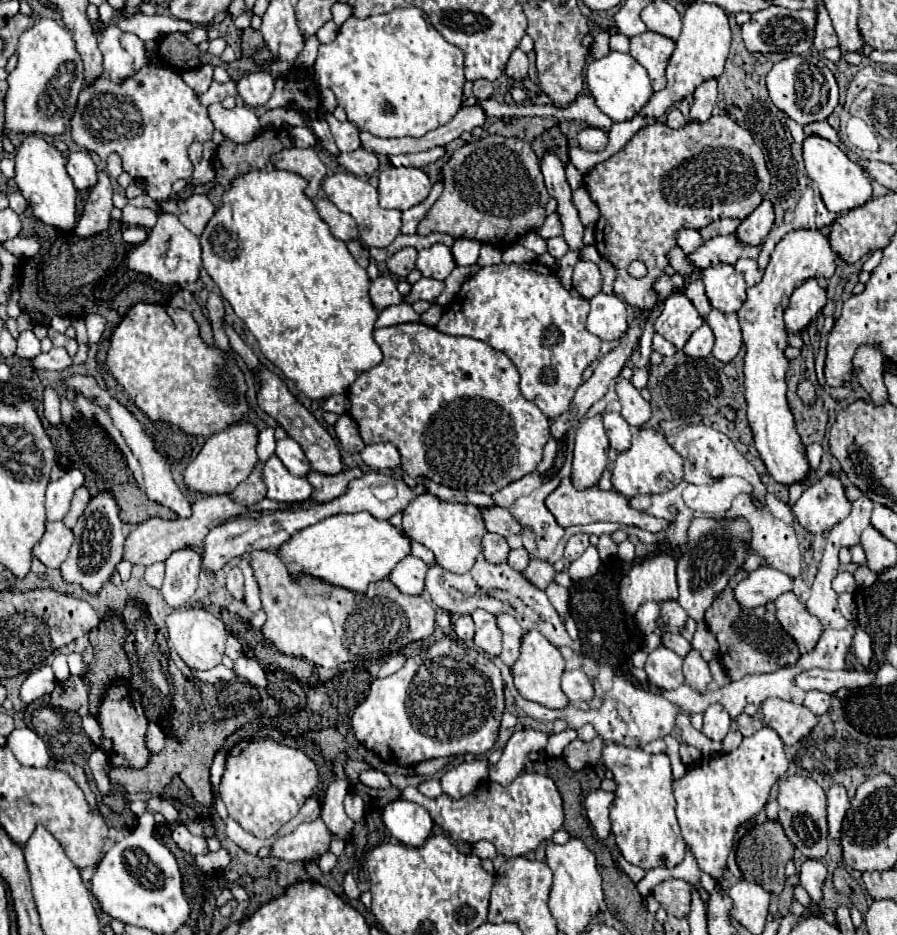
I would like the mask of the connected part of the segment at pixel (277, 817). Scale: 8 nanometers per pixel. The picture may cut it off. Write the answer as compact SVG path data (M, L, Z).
M244 740L228 754L228 768L220 784L220 792L228 814L254 836L274 836L288 820L298 814L298 808L312 796L318 784L314 762L300 750L280 746L272 740Z

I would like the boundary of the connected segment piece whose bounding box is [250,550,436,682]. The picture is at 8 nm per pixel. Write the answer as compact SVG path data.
M270 550L252 552L250 564L260 584L262 606L268 614L268 622L264 624L262 634L268 640L272 640L282 654L298 656L298 658L306 658L308 662L314 662L315 671L322 682L334 677L338 667L344 662L366 662L366 660L380 660L380 658L384 660L386 654L390 654L390 648L392 652L398 652L402 646L416 640L424 640L434 632L436 606L426 596L410 596L400 592L390 580L380 580L376 584L370 584L366 594L358 594L310 576L290 578L290 572L284 566L284 562Z

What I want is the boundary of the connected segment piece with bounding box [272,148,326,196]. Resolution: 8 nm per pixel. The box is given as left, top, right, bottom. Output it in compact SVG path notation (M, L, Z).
M286 148L272 156L272 162L280 170L290 170L308 180L306 196L316 196L326 176L326 166L314 148Z

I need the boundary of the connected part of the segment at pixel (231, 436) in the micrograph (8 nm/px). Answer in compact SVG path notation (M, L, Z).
M236 422L230 424L226 430L210 436L200 450L200 454L194 458L194 462L188 464L184 470L184 484L186 488L204 492L204 494L220 494L220 492L232 492L238 484L242 484L254 466L258 464L258 428L252 422Z

